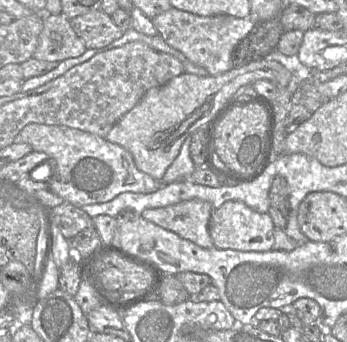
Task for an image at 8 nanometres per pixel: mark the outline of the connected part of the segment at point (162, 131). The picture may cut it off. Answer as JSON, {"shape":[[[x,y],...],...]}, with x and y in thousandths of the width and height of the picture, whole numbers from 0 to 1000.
{"shape":[[[752,173],[625,216],[573,222],[524,213],[481,243],[421,266],[406,292],[340,357],[305,398],[305,409],[372,442],[392,488],[464,526],[476,500],[513,456],[524,418],[597,354],[700,249],[729,246],[738,234],[769,231],[793,249],[827,251],[850,187]]]}

